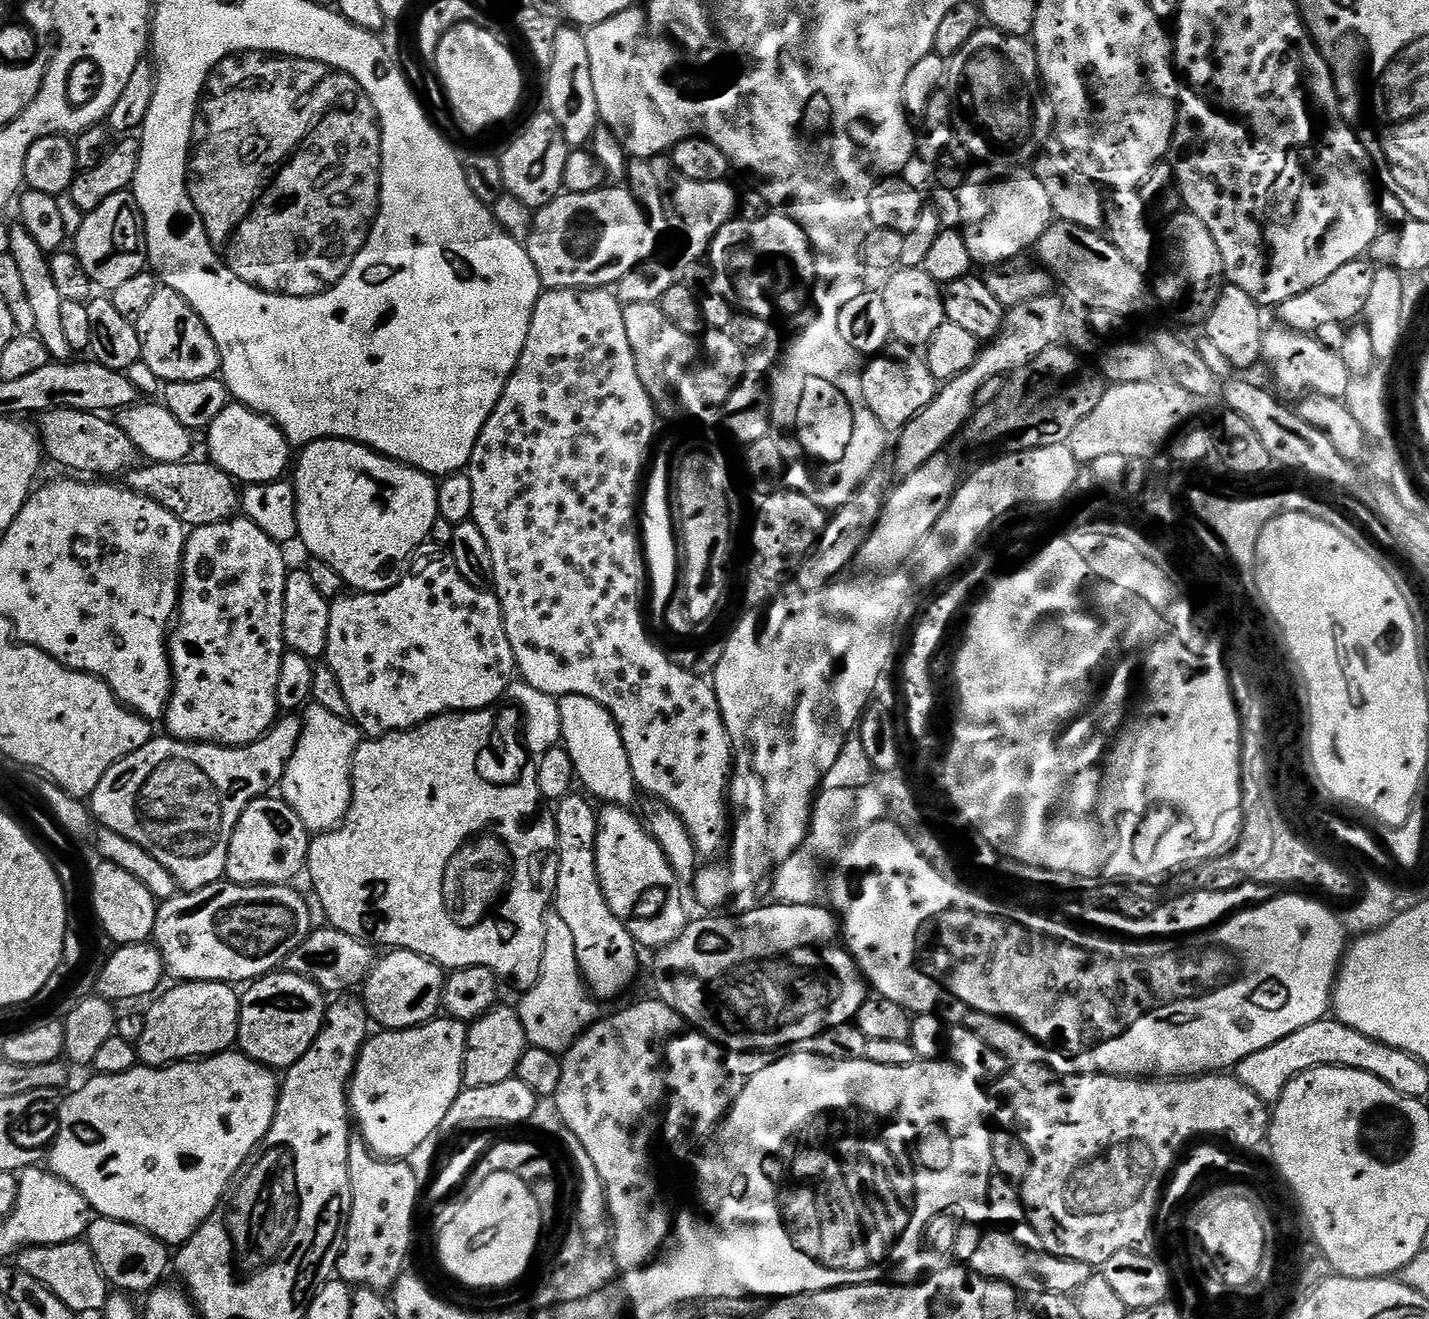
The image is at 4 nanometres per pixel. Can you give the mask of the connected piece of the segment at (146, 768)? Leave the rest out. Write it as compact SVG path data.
M269 734L241 748L228 748L225 744L198 744L171 738L152 739L142 750L134 750L126 758L106 770L106 778L98 782L98 790L90 798L90 811L103 827L138 842L142 850L154 854L184 892L197 892L225 879L226 854L234 826L250 802L267 796L284 777L284 767L296 749L295 743L284 736Z

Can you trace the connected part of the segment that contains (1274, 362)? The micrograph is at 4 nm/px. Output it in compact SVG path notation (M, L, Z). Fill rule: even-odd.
M1283 326L1269 327L1263 338L1263 361L1269 364L1274 378L1281 388L1296 396L1313 394L1345 399L1352 377L1339 353L1322 346L1309 333L1296 332Z

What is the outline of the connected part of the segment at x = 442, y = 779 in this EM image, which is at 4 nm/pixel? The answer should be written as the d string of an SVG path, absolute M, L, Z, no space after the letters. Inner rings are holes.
M493 706L493 707L491 707L491 708L478 708L478 709L476 709L476 711L475 711L475 712L450 712L450 713L447 713L447 714L445 714L445 715L442 715L442 716L433 716L433 717L432 717L432 719L430 719L430 720L423 720L423 721L422 721L422 723L420 723L420 724L418 724L418 725L416 725L416 727L415 727L415 728L406 728L406 729L403 729L403 730L401 730L401 731L399 731L399 732L387 732L387 734L385 734L385 735L384 735L384 736L378 736L378 737L375 737L375 738L368 738L368 739L365 739L365 740L364 740L364 741L363 741L363 742L361 742L361 744L359 744L359 746L357 746L357 747L356 747L356 753L355 753L355 754L354 754L354 758L353 758L353 759L352 759L352 805L351 805L351 806L350 806L350 810L349 810L349 811L348 811L348 813L347 813L347 814L346 814L346 818L345 818L345 819L344 819L344 821L342 821L342 823L340 823L340 825L338 825L338 826L337 826L337 827L336 827L336 828L335 828L335 829L334 829L334 830L333 830L333 832L321 832L321 833L319 833L319 834L316 834L316 835L313 835L313 836L312 836L312 837L311 837L311 840L310 840L310 843L309 843L309 845L308 845L308 862L307 862L307 865L306 865L306 876L309 876L309 878L310 878L310 879L312 879L312 888L313 888L313 890L314 890L314 891L316 891L316 896L317 896L317 898L318 898L318 899L320 899L320 908L321 908L321 910L322 910L322 911L324 911L324 916L325 916L325 918L326 918L326 919L328 919L328 920L325 920L325 921L327 921L327 923L328 923L328 924L329 924L329 925L331 925L331 927L334 927L334 928L337 928L337 929L338 929L338 930L342 930L342 931L343 931L343 932L345 932L345 933L346 933L346 934L350 934L350 935L351 935L351 936L353 936L353 938L355 938L355 940L366 940L366 941L368 941L368 943L369 943L369 944L371 944L371 945L373 945L373 946L379 946L379 944L385 944L385 946L386 946L386 947L385 947L385 949L388 949L388 950L403 950L403 951L405 951L405 952L413 952L413 953L414 953L414 954L418 954L418 955L419 955L419 956L425 956L425 958L427 958L427 959L428 959L428 960L433 960L433 962L435 962L435 964L438 964L438 965L440 965L440 967L441 967L441 968L443 968L443 969L445 969L445 970L455 970L455 969L457 969L457 968L489 968L489 970L490 970L490 971L492 971L492 972L493 972L493 973L494 973L494 975L495 975L495 976L497 976L497 977L498 977L498 978L499 978L499 979L500 979L500 980L501 980L501 981L504 981L504 980L509 980L509 982L510 982L510 983L512 983L512 984L513 984L513 986L514 986L514 987L516 987L516 988L517 988L517 990L518 990L518 991L517 991L517 993L520 993L520 994L523 994L523 993L525 993L525 992L529 992L529 991L530 991L530 989L532 989L532 987L533 987L533 986L534 986L534 982L538 982L538 974L539 974L539 973L540 973L540 971L541 971L541 970L542 970L542 950L543 950L543 949L544 949L544 939L545 939L545 938L546 938L546 926L545 926L545 925L544 925L544 916L545 916L545 914L547 914L547 913L548 913L548 911L550 911L550 909L551 909L551 908L552 908L552 907L553 907L553 904L554 904L554 897L555 897L555 895L556 895L556 883L557 883L557 882L558 882L558 834L557 834L557 833L556 833L556 822L555 822L555 819L554 819L554 816L553 816L553 813L552 813L552 812L551 812L551 811L548 811L548 812L544 812L544 808L543 808L543 806L544 806L544 807L545 807L545 805L544 805L544 804L543 804L543 803L542 803L542 797L541 797L541 794L540 794L540 791L539 791L539 790L538 790L538 782L537 782L537 781L536 781L536 764L535 764L535 763L534 763L534 760L533 760L533 757L532 757L532 756L531 756L531 755L530 755L530 753L529 753L529 751L528 751L528 749L527 749L527 748L525 748L525 746L524 746L524 741L523 741L523 739L522 739L522 721L521 721L521 718L520 718L520 710L519 710L519 708L517 708L517 707L515 707L515 706L507 706L507 707L508 707L508 708L500 708L500 707L501 707L501 706Z

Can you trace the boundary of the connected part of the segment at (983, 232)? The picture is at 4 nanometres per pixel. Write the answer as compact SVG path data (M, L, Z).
M977 167L968 183L958 190L966 250L970 250L970 258L976 266L999 266L1023 257L1023 252L1036 245L1054 223L1050 197L1034 174L1027 176L1024 173L1027 171L1016 170L1013 176L996 176L988 180L992 172L991 167Z

